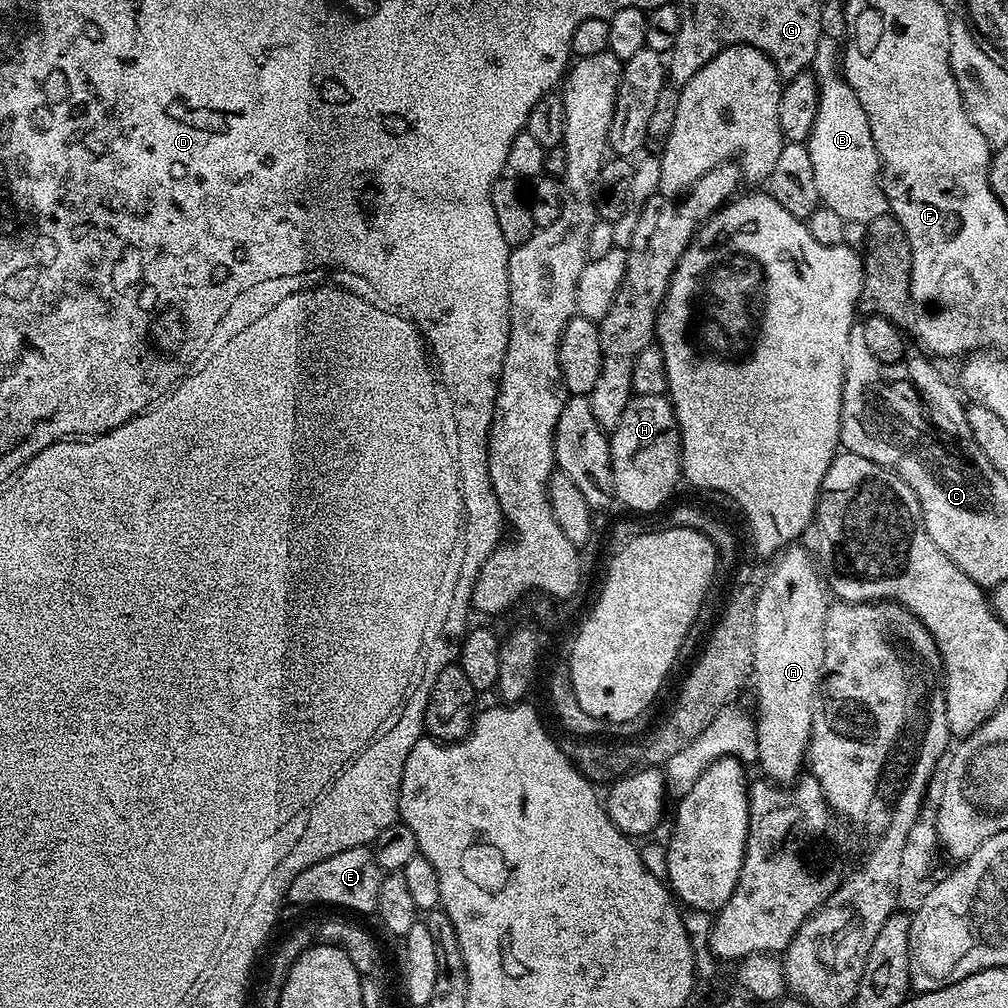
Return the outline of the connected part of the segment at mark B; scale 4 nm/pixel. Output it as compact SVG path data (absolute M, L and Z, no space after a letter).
M828 72L828 80L820 86L820 101L816 107L816 117L810 131L807 133L806 143L810 154L810 163L814 166L814 182L818 182L818 194L823 207L834 210L834 214L842 214L846 222L852 220L860 226L868 221L885 215L888 212L888 200L884 196L882 187L882 169L880 155L876 152L874 138L870 126L866 122L866 110L858 102L854 90L845 82L844 77L832 80L832 72Z

